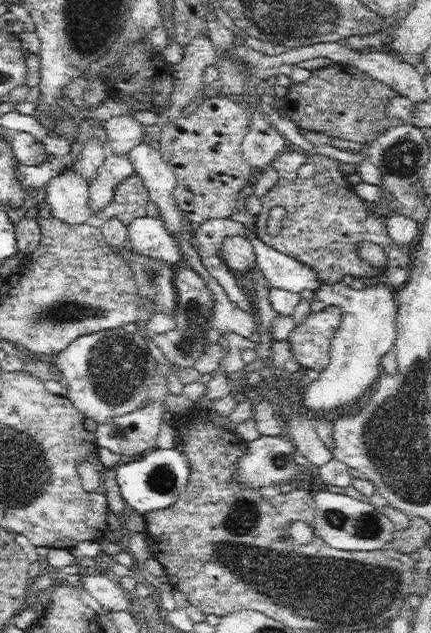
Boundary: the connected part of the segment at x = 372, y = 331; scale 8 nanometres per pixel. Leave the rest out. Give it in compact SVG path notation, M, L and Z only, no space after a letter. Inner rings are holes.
M338 282L335 285L322 284L321 287L314 292L313 300L311 302L310 309L324 309L325 307L328 307L328 306L338 306L338 307L340 307L340 309L342 311L342 322L340 323L340 328L338 329L338 331L336 331L334 339L332 339L331 344L330 344L329 363L324 368L324 371L321 371L319 373L319 376L318 376L317 380L314 380L313 382L307 384L307 386L305 388L306 393L303 395L303 400L301 401L300 405L296 405L297 409L304 410L304 412L306 412L307 415L312 416L312 421L313 421L313 416L314 415L326 415L328 417L334 418L336 415L338 415L338 413L341 413L342 411L344 411L345 408L348 408L348 406L352 406L357 400L360 400L361 397L364 395L364 393L366 393L366 389L373 388L376 379L378 379L379 374L382 372L380 359L382 359L382 355L386 355L386 353L388 353L388 351L393 349L394 343L395 343L396 338L397 338L397 324L396 324L396 321L397 321L398 302L397 302L397 298L396 298L396 289L392 289L392 287L390 287L390 285L387 285L386 283L380 283L378 285L370 285L369 287L364 287L364 288L361 288L361 289L355 289L352 286L346 286L342 282Z

